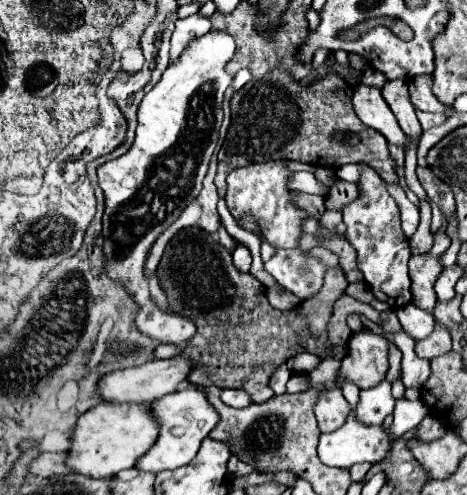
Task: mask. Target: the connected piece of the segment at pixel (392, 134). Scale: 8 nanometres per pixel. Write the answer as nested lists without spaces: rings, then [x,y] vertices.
[[[358,84],[354,90],[354,96],[352,96],[352,104],[354,104],[354,112],[362,120],[362,124],[378,130],[382,136],[386,136],[388,142],[392,142],[404,150],[408,148],[410,138],[398,126],[392,110],[388,108],[388,104],[382,98],[378,88]]]

